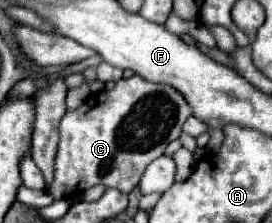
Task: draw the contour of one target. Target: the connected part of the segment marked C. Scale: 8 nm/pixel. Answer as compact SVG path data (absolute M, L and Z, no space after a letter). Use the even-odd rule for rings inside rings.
M139 75L119 79L113 89L91 95L85 105L61 119L55 173L47 191L57 199L73 197L93 185L131 193L147 165L165 153L169 141L179 139L187 117L191 117L191 107L177 89L145 81Z

